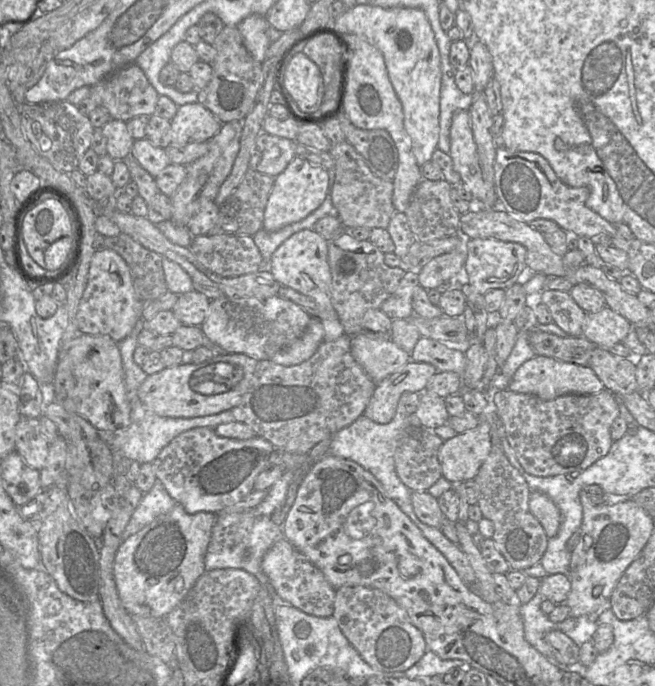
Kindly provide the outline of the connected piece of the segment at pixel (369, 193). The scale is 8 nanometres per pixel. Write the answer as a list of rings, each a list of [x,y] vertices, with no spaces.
[[[347,141],[332,144],[329,152],[335,163],[332,203],[334,213],[344,228],[387,229],[396,212],[392,202],[393,181],[384,181],[376,177],[366,165],[363,157]]]

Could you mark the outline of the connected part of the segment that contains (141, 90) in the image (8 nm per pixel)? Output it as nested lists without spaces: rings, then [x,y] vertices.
[[[136,63],[129,64],[113,72],[90,87],[90,98],[98,106],[106,108],[112,119],[125,122],[140,115],[153,115],[158,97],[159,94]]]

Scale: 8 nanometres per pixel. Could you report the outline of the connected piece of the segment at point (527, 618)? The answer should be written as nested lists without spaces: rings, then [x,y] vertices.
[[[537,592],[534,597],[526,604],[520,605],[520,615],[524,624],[524,636],[526,641],[531,644],[538,652],[553,659],[551,647],[545,640],[545,636],[550,631],[561,631],[563,633],[572,630],[578,617],[568,617],[562,622],[553,623],[541,610],[541,603],[545,598]]]

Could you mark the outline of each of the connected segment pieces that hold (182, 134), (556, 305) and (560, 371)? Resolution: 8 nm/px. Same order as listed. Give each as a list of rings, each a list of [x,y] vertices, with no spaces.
[[[199,102],[179,106],[170,124],[174,146],[208,142],[222,126],[219,119]]]
[[[545,289],[539,295],[552,315],[553,322],[570,337],[582,336],[587,313],[580,308],[569,292]]]
[[[539,355],[527,360],[517,369],[508,387],[513,392],[535,395],[543,400],[553,400],[565,394],[595,394],[604,388],[602,381],[589,366]]]

